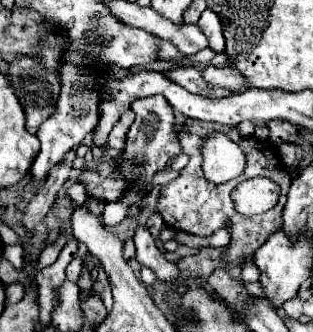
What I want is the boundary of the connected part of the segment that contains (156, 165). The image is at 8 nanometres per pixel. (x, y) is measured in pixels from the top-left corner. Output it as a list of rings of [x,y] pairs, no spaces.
[[[152,95],[152,97],[144,97],[132,103],[130,107],[136,113],[136,119],[132,123],[132,129],[126,135],[126,149],[122,151],[120,157],[116,157],[114,163],[92,163],[90,167],[86,167],[80,175],[78,175],[78,183],[82,183],[86,187],[86,193],[90,197],[102,199],[106,203],[112,201],[120,201],[126,191],[140,187],[140,191],[144,191],[150,183],[154,173],[158,171],[166,171],[168,163],[180,155],[180,145],[174,133],[174,111],[168,105],[168,101],[162,95]]]

